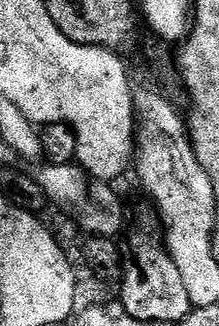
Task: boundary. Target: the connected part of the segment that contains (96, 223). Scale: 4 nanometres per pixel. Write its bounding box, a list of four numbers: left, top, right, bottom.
[37,163,123,237]

